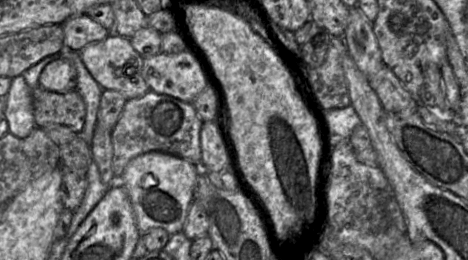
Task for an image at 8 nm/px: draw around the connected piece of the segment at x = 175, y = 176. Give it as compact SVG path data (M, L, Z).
M150 151L130 160L122 175L117 177L116 183L126 189L141 233L153 228L162 228L170 235L183 232L201 169L203 164L196 165L184 158L160 151Z

